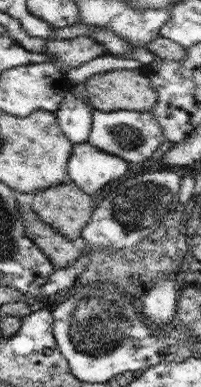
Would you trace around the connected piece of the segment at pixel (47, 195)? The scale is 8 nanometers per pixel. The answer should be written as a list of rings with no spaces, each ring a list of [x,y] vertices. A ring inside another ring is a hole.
[[[73,182],[61,183],[36,192],[32,209],[51,228],[79,243],[83,228],[93,216],[95,201]]]

